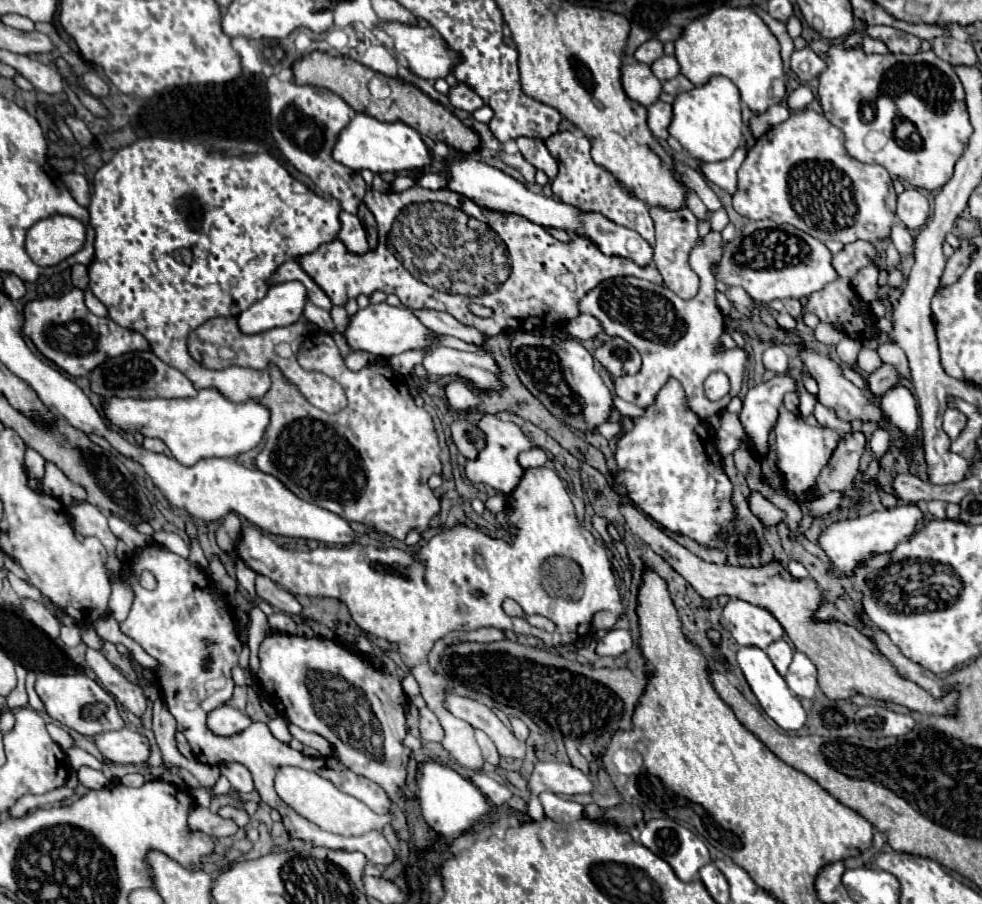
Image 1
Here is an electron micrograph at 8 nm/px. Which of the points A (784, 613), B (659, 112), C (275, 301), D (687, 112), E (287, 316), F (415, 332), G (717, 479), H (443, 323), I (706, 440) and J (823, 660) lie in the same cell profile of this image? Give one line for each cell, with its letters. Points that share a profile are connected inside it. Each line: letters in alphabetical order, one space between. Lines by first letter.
A J
B
C E
D
F
G I
H

